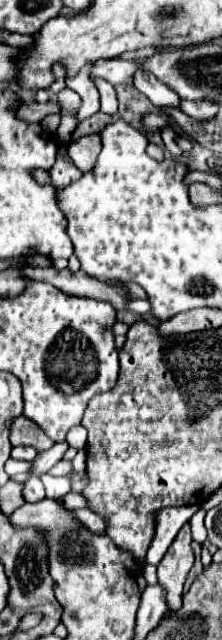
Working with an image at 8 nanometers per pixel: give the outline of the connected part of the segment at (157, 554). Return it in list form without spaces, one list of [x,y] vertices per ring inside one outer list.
[[[184,505],[184,507],[164,507],[154,515],[154,541],[148,549],[148,561],[158,565],[164,557],[166,549],[174,541],[176,533],[188,519],[200,509],[200,505]]]

